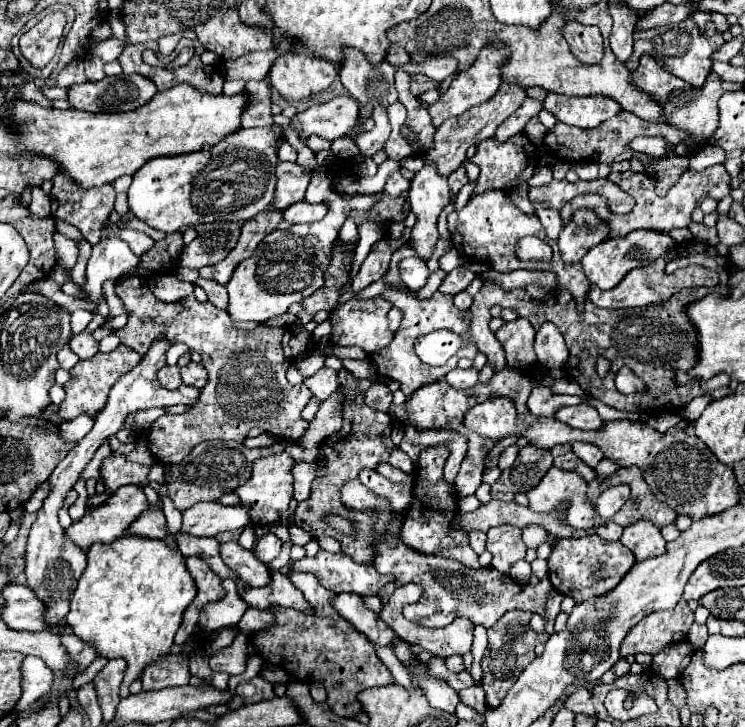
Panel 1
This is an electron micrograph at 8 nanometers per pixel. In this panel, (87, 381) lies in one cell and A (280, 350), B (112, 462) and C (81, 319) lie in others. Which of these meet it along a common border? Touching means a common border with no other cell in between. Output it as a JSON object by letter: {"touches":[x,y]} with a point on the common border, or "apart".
{"A":{"touches":[132,349]},"B":"apart","C":"apart"}

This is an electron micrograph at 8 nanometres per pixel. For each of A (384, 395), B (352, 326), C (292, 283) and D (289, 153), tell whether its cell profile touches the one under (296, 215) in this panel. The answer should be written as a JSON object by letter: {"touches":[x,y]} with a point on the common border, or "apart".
{"A":"apart","B":"apart","C":{"touches":[313,221]},"D":"apart"}

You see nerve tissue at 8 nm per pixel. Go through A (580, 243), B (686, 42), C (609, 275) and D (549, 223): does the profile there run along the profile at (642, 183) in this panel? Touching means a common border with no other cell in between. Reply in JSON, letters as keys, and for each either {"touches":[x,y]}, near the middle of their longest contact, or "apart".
{"A":{"touches":[595,215]},"B":"apart","C":{"touches":[633,230]},"D":{"touches":[561,218]}}

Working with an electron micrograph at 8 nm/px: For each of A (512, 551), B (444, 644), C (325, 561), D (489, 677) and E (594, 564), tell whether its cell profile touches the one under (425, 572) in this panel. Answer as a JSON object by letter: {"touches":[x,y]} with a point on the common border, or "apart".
{"A":{"touches":[498,571]},"B":{"touches":[432,627]},"C":{"touches":[382,573]},"D":{"touches":[498,619]},"E":{"touches":[551,583]}}

